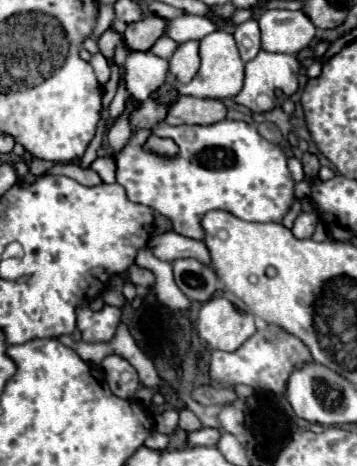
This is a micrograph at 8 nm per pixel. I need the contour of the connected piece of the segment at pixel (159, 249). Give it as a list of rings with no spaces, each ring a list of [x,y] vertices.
[[[174,231],[162,233],[162,235],[154,235],[148,243],[150,251],[160,259],[160,261],[176,261],[176,259],[184,259],[184,257],[194,257],[204,265],[210,265],[210,257],[208,257],[208,249],[204,247],[202,241],[178,235]]]

